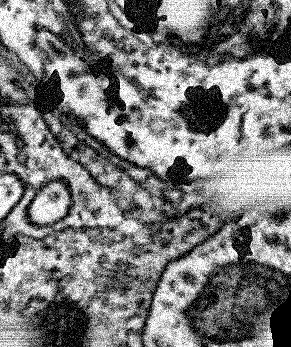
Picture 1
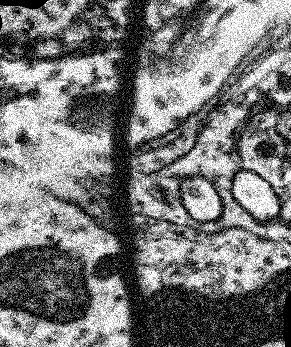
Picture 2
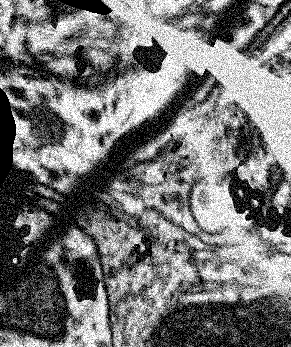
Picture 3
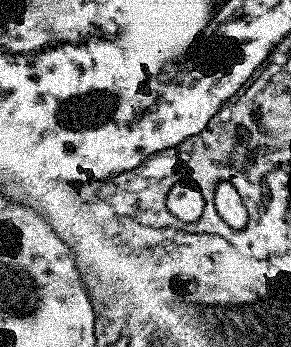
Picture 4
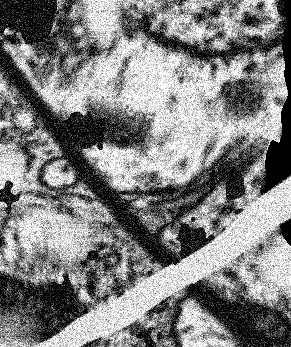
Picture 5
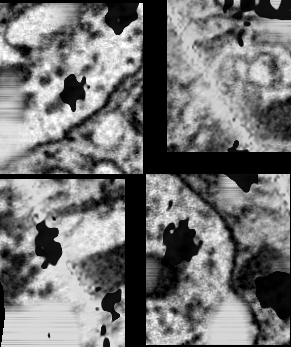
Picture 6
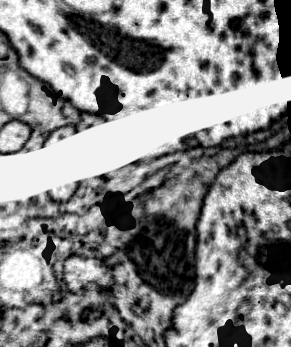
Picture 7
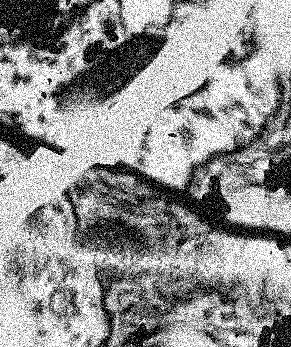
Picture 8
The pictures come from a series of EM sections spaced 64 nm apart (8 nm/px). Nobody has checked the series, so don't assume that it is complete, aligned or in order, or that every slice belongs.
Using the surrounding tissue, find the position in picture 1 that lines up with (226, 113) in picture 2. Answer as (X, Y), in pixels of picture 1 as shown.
(34, 117)

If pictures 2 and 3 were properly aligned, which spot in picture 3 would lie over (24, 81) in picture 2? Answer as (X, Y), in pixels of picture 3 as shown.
(63, 112)

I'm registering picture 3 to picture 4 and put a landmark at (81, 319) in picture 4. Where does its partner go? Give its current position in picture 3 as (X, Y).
(94, 317)

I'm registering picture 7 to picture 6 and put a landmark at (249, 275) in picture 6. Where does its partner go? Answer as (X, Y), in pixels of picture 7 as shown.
(170, 267)

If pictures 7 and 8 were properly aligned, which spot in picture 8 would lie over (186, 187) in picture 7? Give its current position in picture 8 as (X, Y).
(95, 204)

